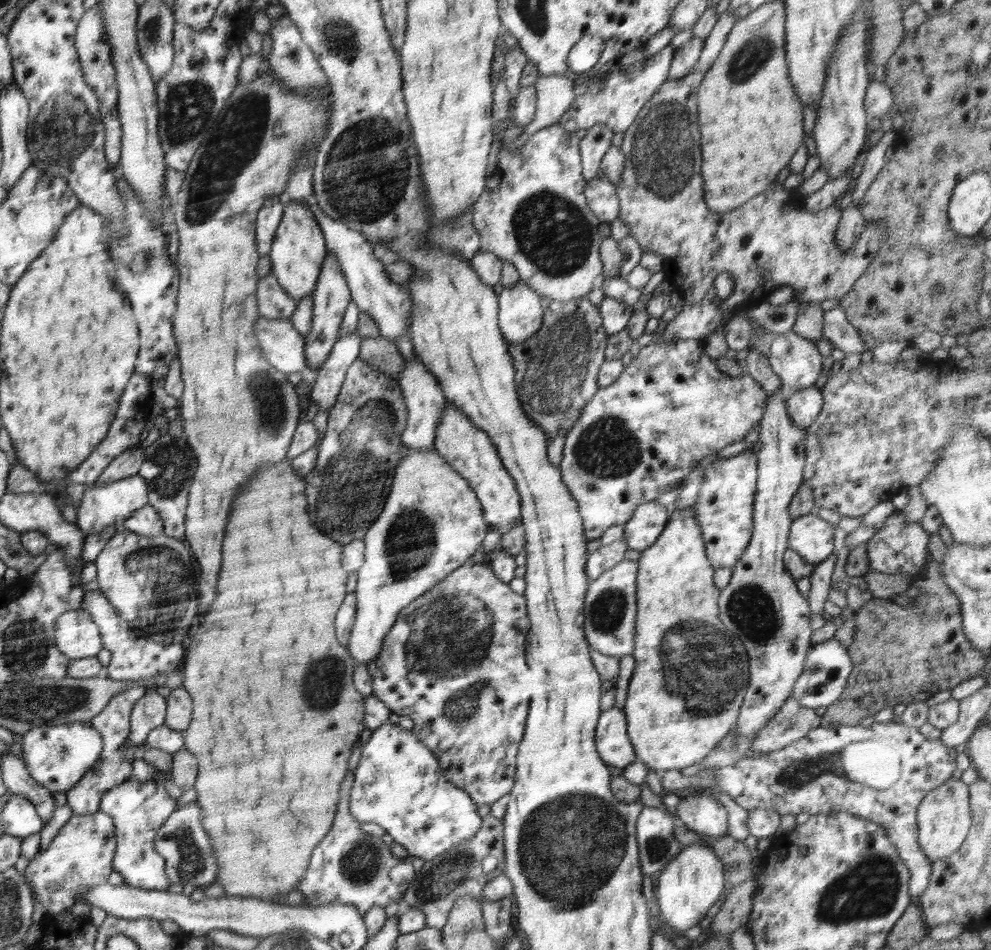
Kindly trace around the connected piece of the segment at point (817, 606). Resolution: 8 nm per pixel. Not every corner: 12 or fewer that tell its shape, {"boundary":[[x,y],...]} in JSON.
{"boundary":[[835,555],[819,562],[810,576],[811,613],[822,614],[828,600]]}

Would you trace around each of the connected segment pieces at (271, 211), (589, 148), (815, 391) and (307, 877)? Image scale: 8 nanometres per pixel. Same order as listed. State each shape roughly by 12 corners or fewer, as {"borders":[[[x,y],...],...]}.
{"borders":[[[278,195],[258,211],[255,241],[258,255],[267,256],[282,220]],[[596,124],[580,140],[585,181],[599,176],[613,133]],[[812,386],[786,399],[786,412],[798,428],[816,420],[823,404]],[[352,758],[334,824],[298,882],[304,905],[362,916],[400,902],[400,858],[350,813]]]}

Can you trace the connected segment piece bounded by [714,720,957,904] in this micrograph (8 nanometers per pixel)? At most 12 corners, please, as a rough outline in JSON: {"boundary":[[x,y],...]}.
{"boundary":[[905,723],[818,726],[714,768],[748,812],[886,829],[912,903],[934,862],[917,808],[957,751]]}

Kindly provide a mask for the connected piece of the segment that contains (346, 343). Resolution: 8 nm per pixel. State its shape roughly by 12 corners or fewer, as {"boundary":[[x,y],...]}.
{"boundary":[[357,330],[338,338],[318,368],[310,396],[320,412],[336,404],[359,358]]}

